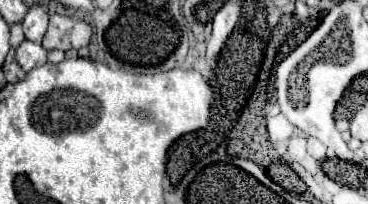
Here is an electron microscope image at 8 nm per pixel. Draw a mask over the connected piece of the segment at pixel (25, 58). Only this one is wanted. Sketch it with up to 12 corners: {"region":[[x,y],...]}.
{"region":[[26,39],[16,61],[28,73],[46,63],[46,49]]}

